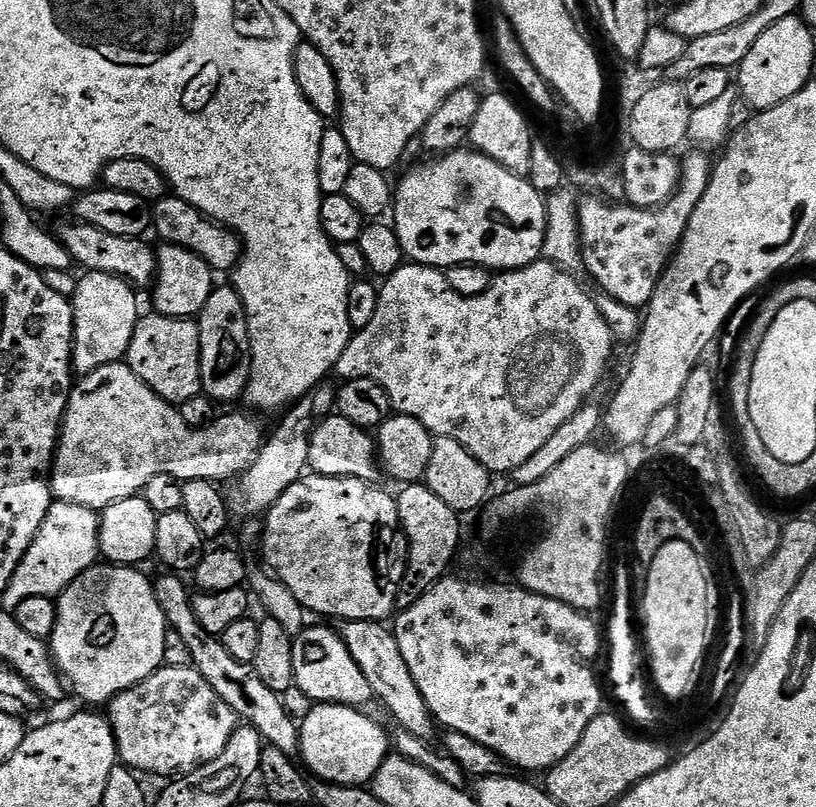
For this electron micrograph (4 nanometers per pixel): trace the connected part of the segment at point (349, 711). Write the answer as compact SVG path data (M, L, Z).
M317 703L310 714L299 721L299 759L316 780L364 786L376 777L377 770L390 754L390 736L374 717L364 712L367 711L350 704Z

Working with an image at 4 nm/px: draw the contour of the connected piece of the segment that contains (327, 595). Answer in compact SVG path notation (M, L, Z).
M306 474L301 480L294 482L294 486L290 486L290 490L286 490L286 494L282 494L282 498L278 498L278 502L274 502L274 506L269 508L263 517L262 536L264 532L264 541L261 542L260 548L264 551L265 562L268 563L266 565L267 571L277 580L281 580L286 586L286 590L290 590L290 594L294 594L294 598L298 598L298 602L309 613L317 612L320 616L337 616L337 621L340 622L346 620L378 620L384 622L389 619L388 615L391 617L397 611L398 590L404 577L404 571L408 569L408 540L404 536L404 528L398 518L396 496L393 493L388 493L384 488L379 488L378 485L379 483L371 480L359 480L349 476Z

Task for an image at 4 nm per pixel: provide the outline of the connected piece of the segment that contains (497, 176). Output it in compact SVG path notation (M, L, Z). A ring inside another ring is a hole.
M457 150L428 158L425 164L410 169L401 178L400 184L398 180L390 216L393 216L391 219L398 234L398 242L402 242L402 250L411 263L441 270L459 264L477 264L499 274L525 268L541 259L546 238L548 206L545 197L534 190L527 178L506 170L480 152Z

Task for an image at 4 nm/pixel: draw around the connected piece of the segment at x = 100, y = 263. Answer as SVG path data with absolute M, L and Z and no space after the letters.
M71 222L72 224L60 224L54 228L56 239L66 246L66 250L72 255L73 261L77 265L81 264L81 269L89 272L101 272L102 274L114 274L122 278L127 284L131 284L137 290L151 289L156 278L156 253L155 247L151 248L147 244L147 239L139 236L119 236L118 234L106 234L106 230L98 230L98 226Z

